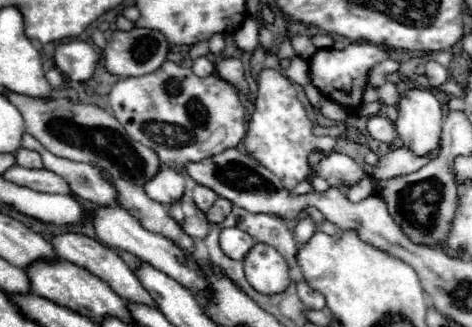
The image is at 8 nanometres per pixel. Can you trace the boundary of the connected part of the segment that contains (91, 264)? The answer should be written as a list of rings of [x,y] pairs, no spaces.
[[[63,232],[63,234],[53,234],[49,244],[53,246],[55,254],[63,260],[69,260],[77,266],[85,266],[89,272],[97,274],[101,280],[105,280],[123,300],[125,298],[133,298],[133,302],[145,302],[147,306],[155,306],[153,298],[149,298],[149,294],[145,294],[145,288],[141,286],[141,282],[137,282],[137,276],[133,274],[133,270],[105,244],[97,242],[95,238],[89,238],[85,234],[77,234],[77,232]]]

